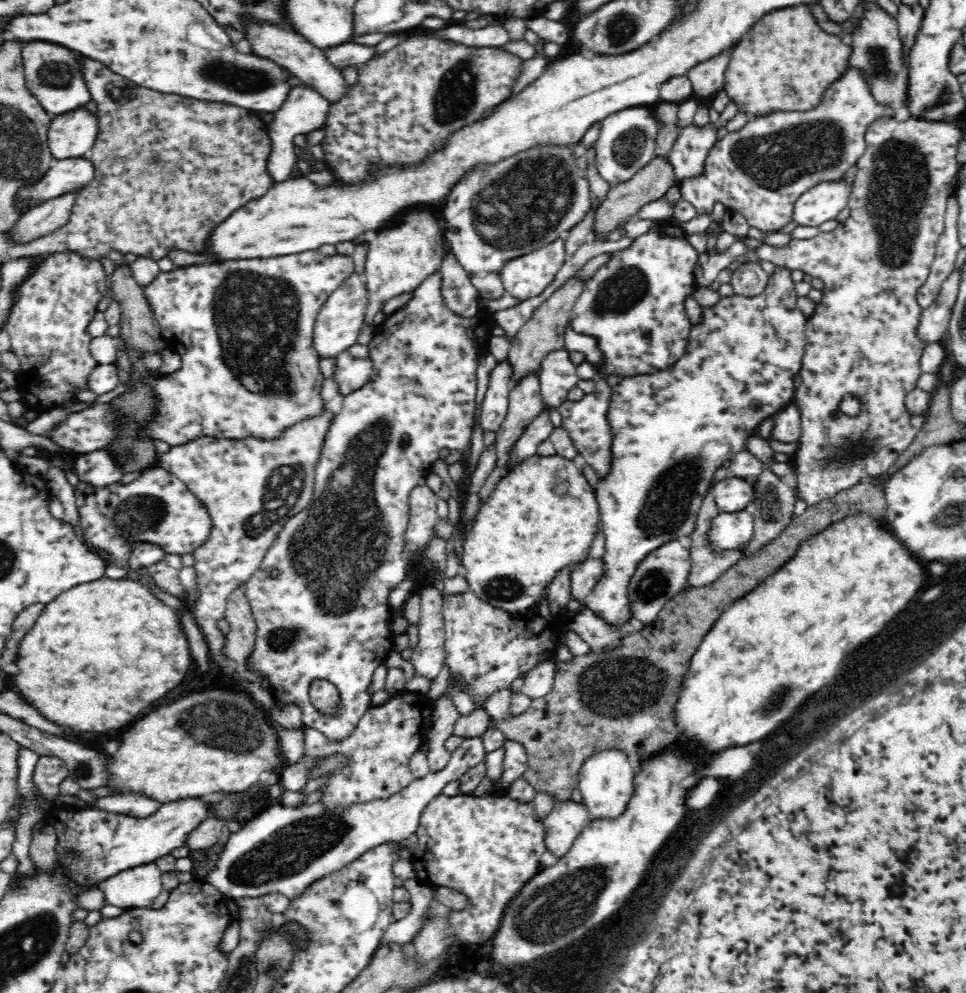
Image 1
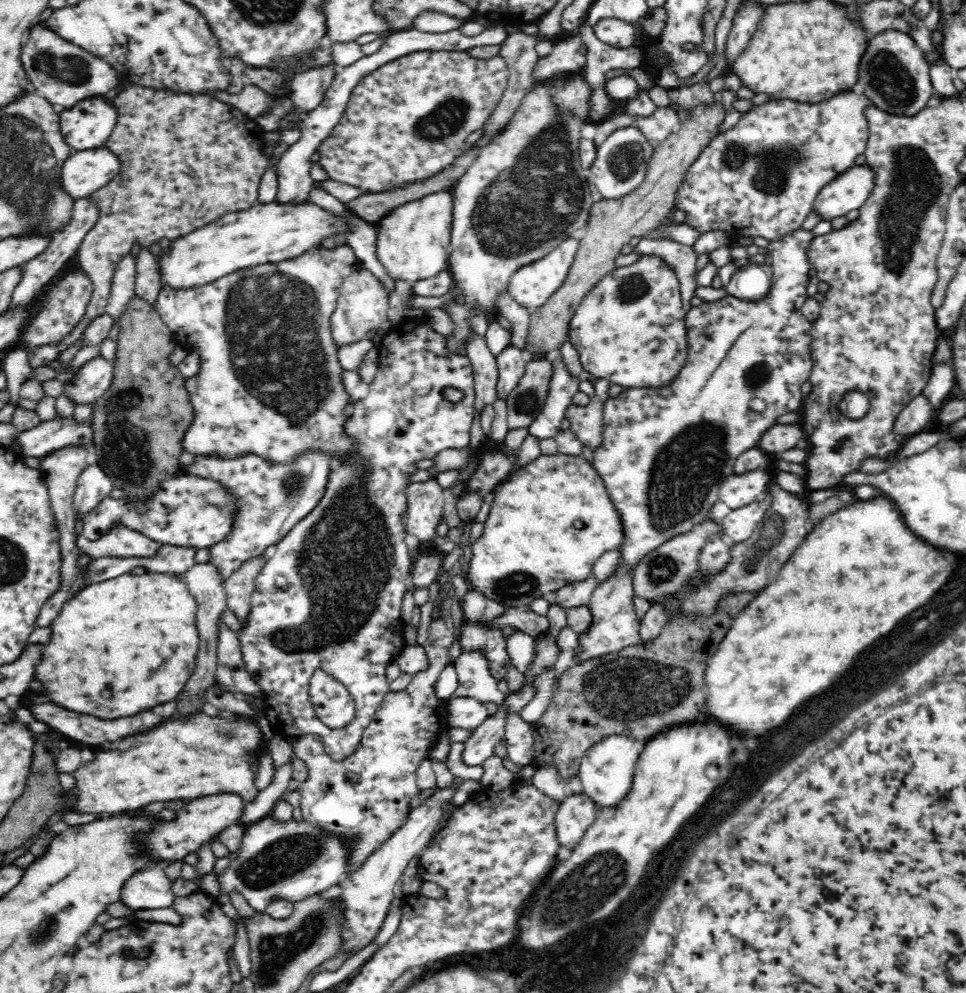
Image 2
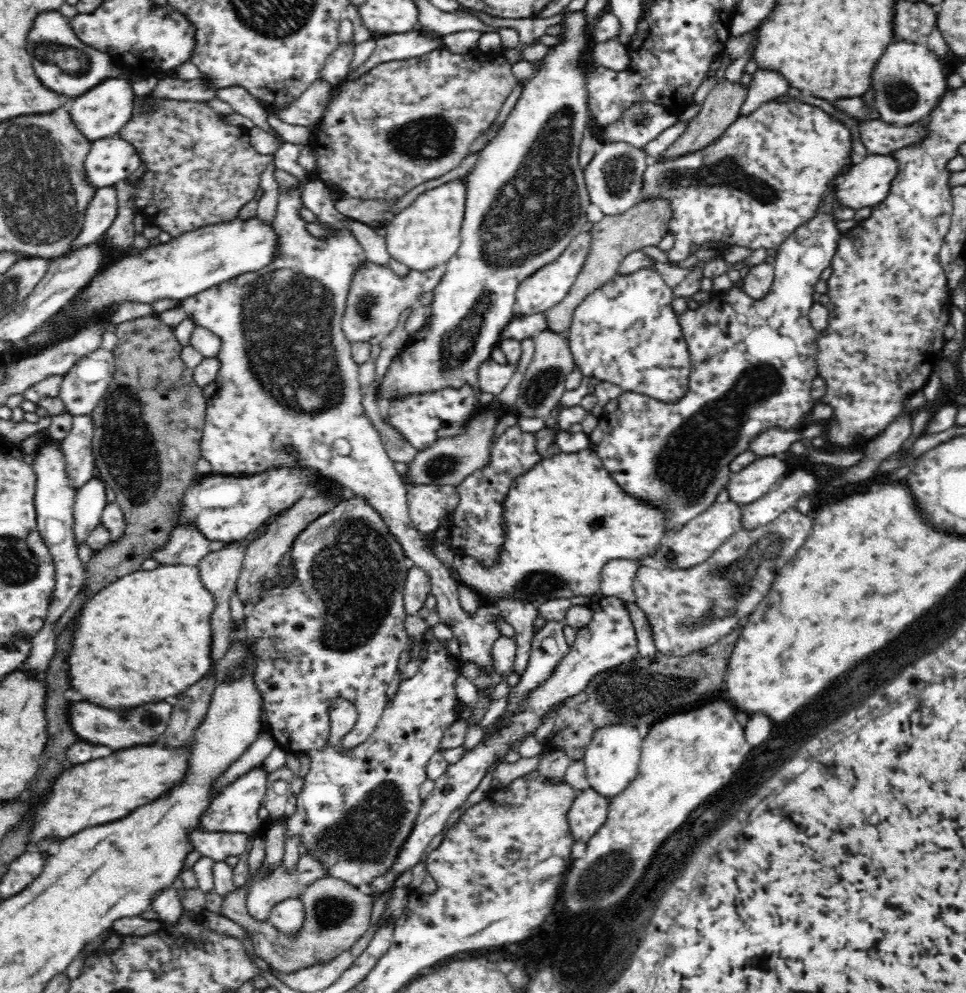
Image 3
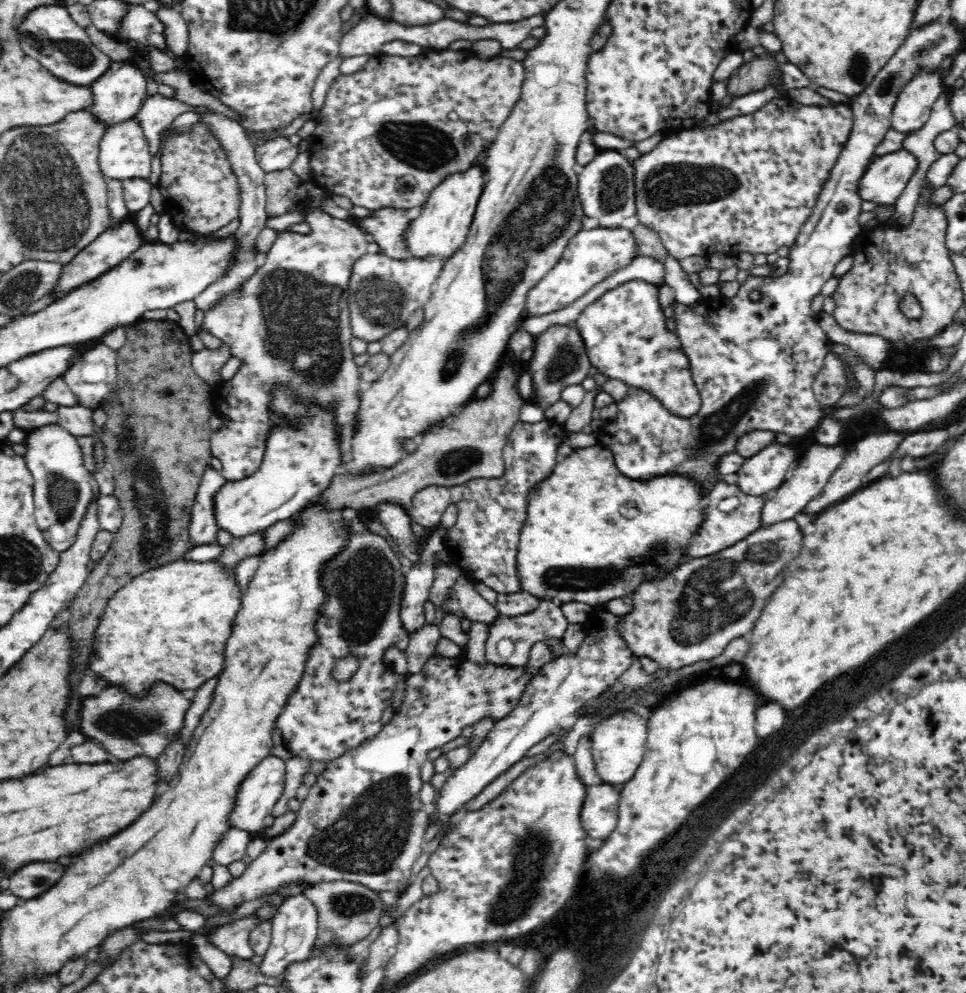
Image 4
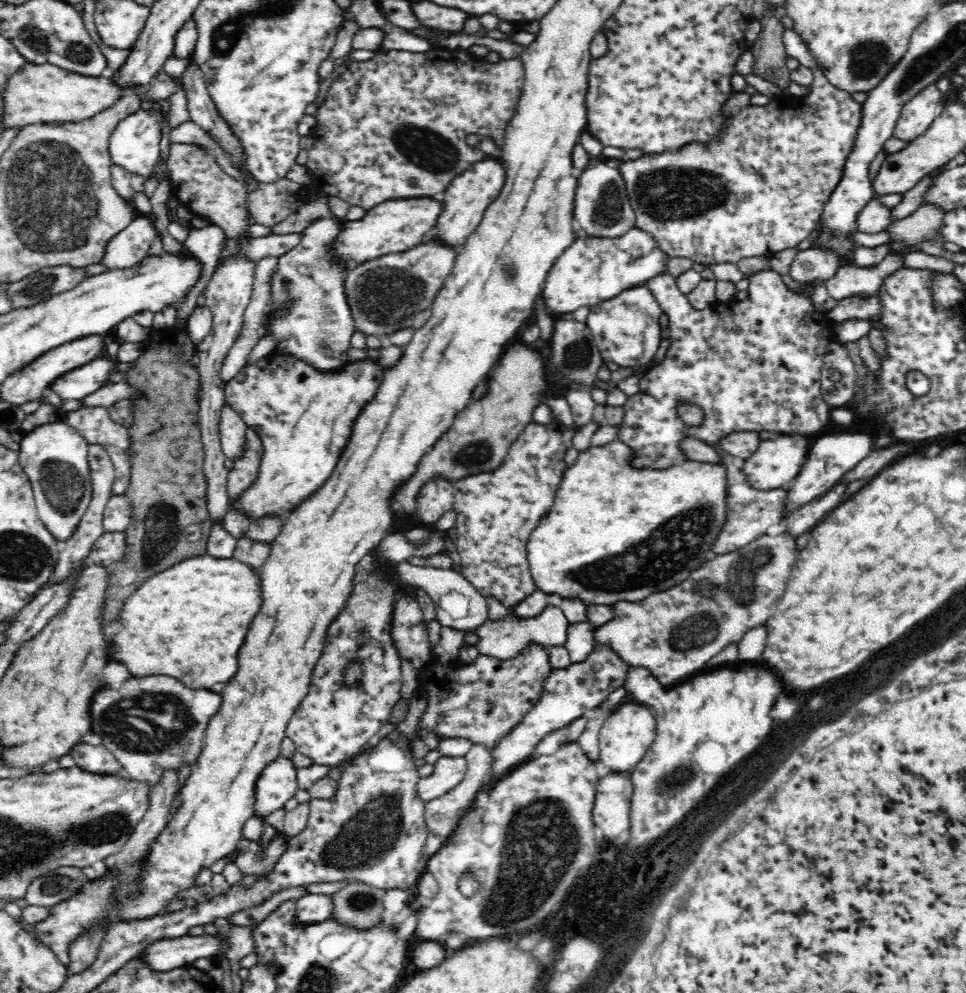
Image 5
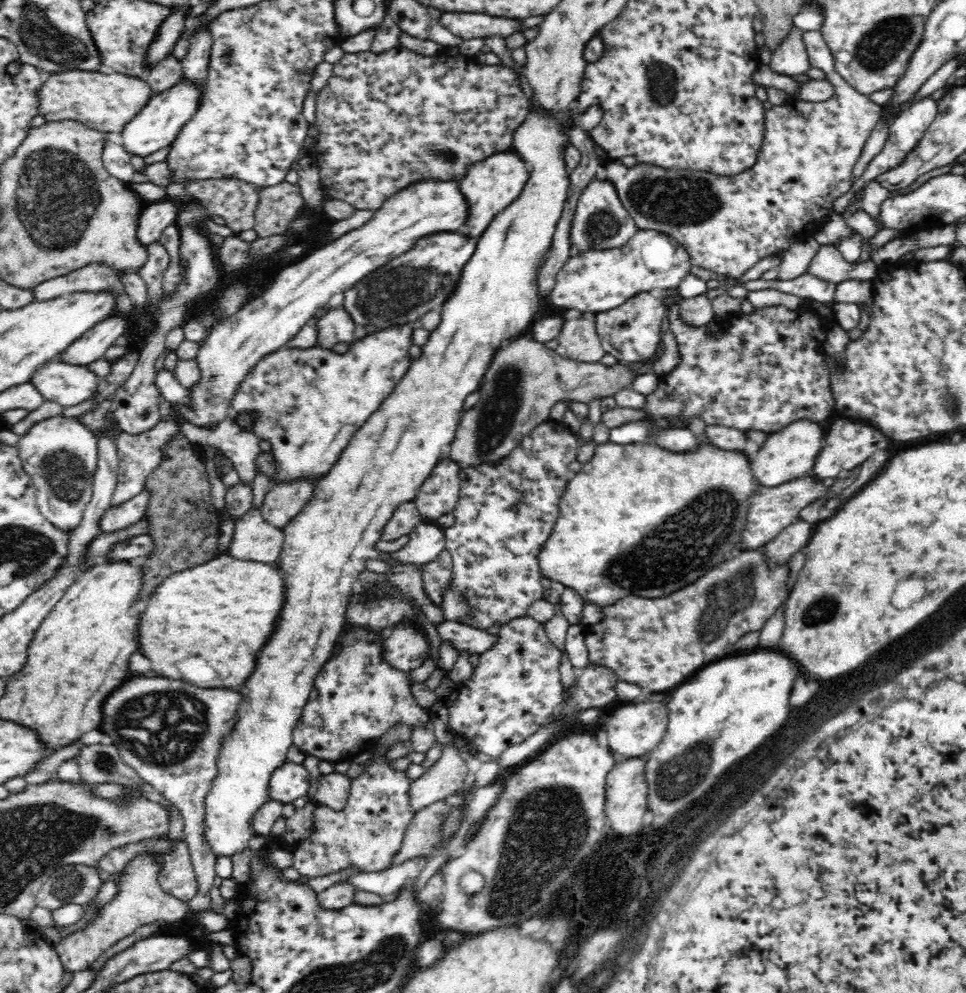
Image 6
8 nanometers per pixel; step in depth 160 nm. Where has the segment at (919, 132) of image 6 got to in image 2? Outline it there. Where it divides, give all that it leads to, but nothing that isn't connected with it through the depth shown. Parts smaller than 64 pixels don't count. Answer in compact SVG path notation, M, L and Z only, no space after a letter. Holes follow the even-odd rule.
M884 32L869 40L859 66L859 79L855 86L858 93L870 99L873 106L888 114L914 116L926 109L932 98L930 67L925 54L911 36L902 32Z

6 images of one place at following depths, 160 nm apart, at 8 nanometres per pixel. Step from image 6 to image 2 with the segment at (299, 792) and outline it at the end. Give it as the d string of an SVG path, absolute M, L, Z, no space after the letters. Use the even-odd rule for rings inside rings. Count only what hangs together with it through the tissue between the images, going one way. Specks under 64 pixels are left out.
M235 793L198 797L184 809L176 811L175 819L162 820L147 837L142 835L141 845L162 861L182 861L188 854L197 852L200 849L200 844L216 837L229 826L246 826L241 819L245 804L242 796Z

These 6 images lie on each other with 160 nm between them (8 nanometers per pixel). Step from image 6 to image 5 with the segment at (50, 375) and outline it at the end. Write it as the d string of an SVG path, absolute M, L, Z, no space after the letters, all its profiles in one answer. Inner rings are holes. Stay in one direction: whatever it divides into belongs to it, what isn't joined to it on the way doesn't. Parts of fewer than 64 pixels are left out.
M108 356L94 359L57 377L48 386L48 392L56 393L62 401L82 400L102 386L112 367L113 361Z

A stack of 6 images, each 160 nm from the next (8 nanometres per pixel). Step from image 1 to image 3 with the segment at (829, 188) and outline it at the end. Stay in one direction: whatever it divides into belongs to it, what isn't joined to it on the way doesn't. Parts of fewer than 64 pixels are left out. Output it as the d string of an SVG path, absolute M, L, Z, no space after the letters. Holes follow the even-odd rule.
M868 154L860 163L852 165L843 175L834 180L837 183L835 196L843 206L848 208L858 210L866 206L873 207L887 197L892 181L898 174L899 162L893 158L893 155Z

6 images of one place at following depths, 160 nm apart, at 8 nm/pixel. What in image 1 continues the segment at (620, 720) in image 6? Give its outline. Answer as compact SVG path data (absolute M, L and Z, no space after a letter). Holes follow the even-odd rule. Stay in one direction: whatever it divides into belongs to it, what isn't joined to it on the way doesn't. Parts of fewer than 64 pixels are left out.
M617 748L600 750L586 758L578 774L578 788L581 792L581 802L588 809L591 819L616 818L626 810L634 794L634 776L640 770L641 762L642 756L639 754L626 754Z

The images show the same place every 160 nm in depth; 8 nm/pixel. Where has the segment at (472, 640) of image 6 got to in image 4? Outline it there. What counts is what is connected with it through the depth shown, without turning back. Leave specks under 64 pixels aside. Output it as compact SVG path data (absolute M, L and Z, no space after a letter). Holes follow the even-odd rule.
M541 599L538 608L528 614L512 617L498 614L498 618L487 625L488 638L485 642L487 660L500 666L516 668L516 666L524 666L524 664L527 664L528 658L530 658L530 649L536 642L545 641L546 639L562 640L569 622L559 605L554 604L552 601ZM504 638L508 638L508 640L512 640L514 643L514 650L510 656L501 656L496 649L498 642L504 640Z

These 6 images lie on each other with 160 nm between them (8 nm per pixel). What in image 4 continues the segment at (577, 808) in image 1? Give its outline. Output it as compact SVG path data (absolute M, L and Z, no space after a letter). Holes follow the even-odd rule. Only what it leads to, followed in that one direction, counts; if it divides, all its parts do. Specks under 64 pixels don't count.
M602 782L587 786L580 820L588 836L607 839L617 829L620 789Z

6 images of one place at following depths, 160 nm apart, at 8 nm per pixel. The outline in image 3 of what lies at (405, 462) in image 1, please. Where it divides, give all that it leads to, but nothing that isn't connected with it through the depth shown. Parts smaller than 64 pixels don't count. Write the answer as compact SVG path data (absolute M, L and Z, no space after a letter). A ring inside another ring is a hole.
M464 385L458 390L452 387L421 395L406 397L401 401L392 401L389 409L388 422L397 428L418 450L428 448L432 442L444 436L456 436L466 426L479 407L476 392L470 385ZM349 495L342 499L330 512L326 512L324 516L311 522L296 538L293 547L289 550L286 557L293 560L297 573L295 581L289 587L274 587L271 591L266 591L261 599L251 609L247 611L245 617L245 626L242 639L251 642L251 650L257 658L254 669L254 680L258 690L263 694L263 708L266 711L268 719L269 731L274 736L277 745L287 754L310 754L310 752L320 752L324 748L330 746L330 732L332 732L332 721L328 715L329 708L334 701L344 700L352 703L356 707L358 714L357 724L351 732L343 737L341 742L342 749L348 751L356 746L362 745L365 740L374 732L376 726L381 721L383 710L386 708L386 689L388 684L398 673L397 664L400 655L409 645L404 612L403 590L405 587L408 568L408 557L402 552L400 543L396 541L396 537L390 533L390 529L380 517L380 514L370 507L364 499Z

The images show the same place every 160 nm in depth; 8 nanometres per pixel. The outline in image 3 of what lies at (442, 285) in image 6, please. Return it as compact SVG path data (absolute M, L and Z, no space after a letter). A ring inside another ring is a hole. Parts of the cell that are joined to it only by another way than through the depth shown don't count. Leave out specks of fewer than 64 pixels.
M366 260L354 274L349 288L346 312L342 317L342 330L350 342L368 342L371 338L390 334L398 326L400 316L407 309L419 306L419 301L443 278L445 266L428 271L408 270L406 275L396 275L390 266Z

